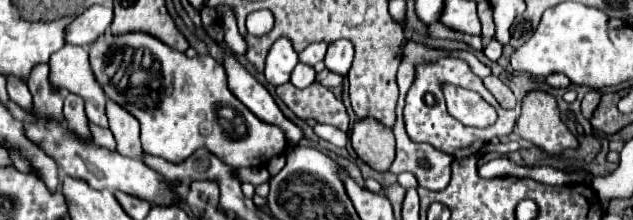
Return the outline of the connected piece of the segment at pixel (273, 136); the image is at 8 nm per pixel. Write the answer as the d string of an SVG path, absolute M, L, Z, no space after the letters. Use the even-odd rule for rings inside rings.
M129 32L123 36L105 34L97 42L89 46L91 68L97 82L103 86L107 98L123 104L127 112L131 112L141 124L141 146L147 154L179 162L187 160L191 152L199 148L211 148L219 160L227 166L265 166L271 156L279 156L285 152L287 140L279 128L273 124L263 124L247 106L243 106L227 88L223 66L211 56L195 56L187 58L185 54L169 48L161 40L147 36L143 32Z

